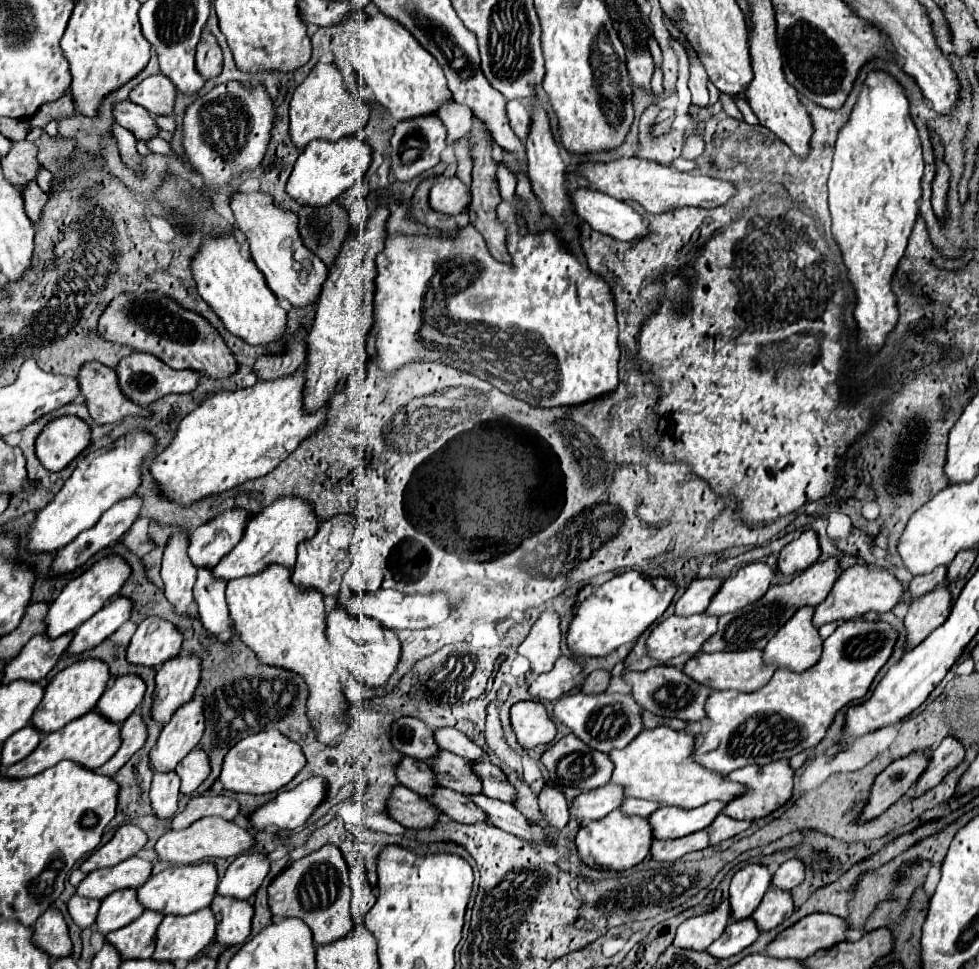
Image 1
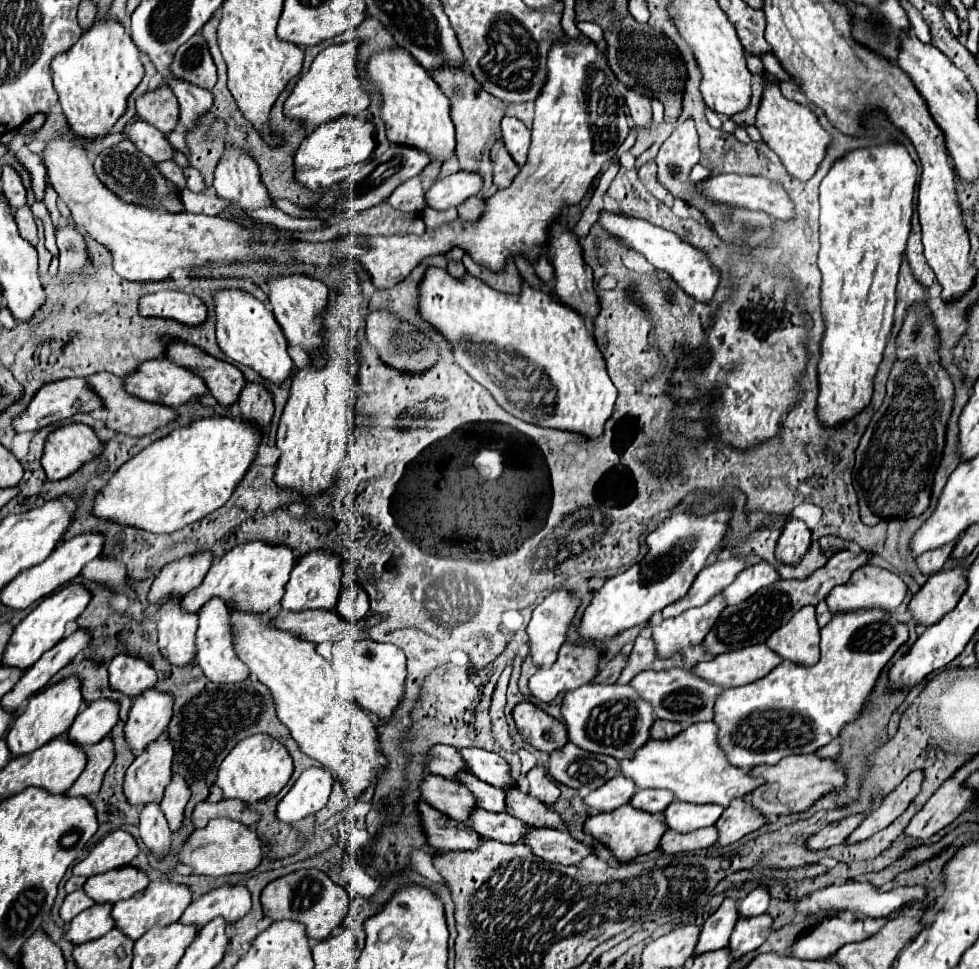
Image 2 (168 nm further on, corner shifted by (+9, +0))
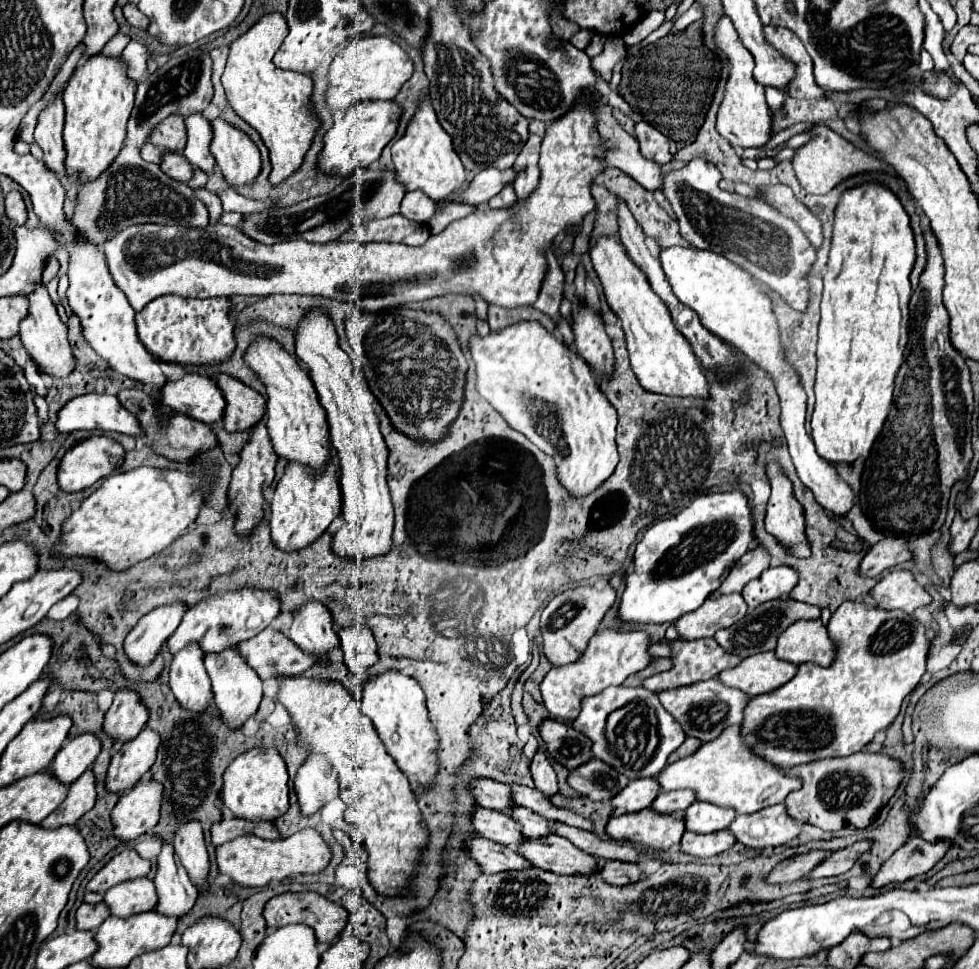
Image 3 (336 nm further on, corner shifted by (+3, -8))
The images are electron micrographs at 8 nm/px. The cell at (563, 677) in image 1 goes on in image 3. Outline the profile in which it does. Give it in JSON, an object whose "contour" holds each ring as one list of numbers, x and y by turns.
{"contour":[[611,628,597,632,591,640,587,650,579,656,579,662,551,668,549,674,541,682,541,696,545,708,551,712,553,718,575,720,579,714,581,698,595,696,609,686,619,686,627,676,643,670,651,656,647,654,649,636,639,630,625,630,625,628]]}

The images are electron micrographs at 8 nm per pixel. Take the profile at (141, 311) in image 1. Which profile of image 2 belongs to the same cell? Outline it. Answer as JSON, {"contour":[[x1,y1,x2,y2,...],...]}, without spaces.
{"contour":[[173,344,167,348,167,358,179,366,185,366,205,378,209,392,221,406,233,406,245,386,245,378,239,368,217,360,203,350,187,344]]}

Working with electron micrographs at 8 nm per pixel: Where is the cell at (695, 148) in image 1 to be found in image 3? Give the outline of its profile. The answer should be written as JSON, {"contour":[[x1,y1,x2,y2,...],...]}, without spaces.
{"contour":[[693,158,685,162,683,168,669,170,665,174,663,194,677,214,681,236,695,248,707,248,723,254,733,264,765,282,771,290,779,292,795,310,803,312,807,308,805,276,815,262,815,248,807,242,795,222,783,218,759,198,721,190,719,178,719,170,703,158]]}

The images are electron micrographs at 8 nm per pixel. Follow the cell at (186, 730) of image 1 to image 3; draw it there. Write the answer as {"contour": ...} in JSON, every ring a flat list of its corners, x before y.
{"contour":[[151,772,143,776,131,790,127,790,113,808,115,836,121,840,133,840,145,832,151,832,159,822,163,804,163,784,153,780]]}

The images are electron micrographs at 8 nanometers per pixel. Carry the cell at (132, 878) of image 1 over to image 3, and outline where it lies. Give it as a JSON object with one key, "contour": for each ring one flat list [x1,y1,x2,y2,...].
{"contour":[[137,878,113,886,105,892,103,902,109,906,113,916,131,916,157,906,157,892,153,880]]}

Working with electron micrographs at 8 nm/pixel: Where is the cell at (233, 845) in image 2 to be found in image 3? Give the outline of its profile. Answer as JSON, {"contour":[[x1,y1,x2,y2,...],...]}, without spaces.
{"contour":[[311,828,279,840,263,840,255,834,245,834,221,844,215,854,219,874,227,874,235,884,243,888,261,888,267,886,271,880,283,880,291,874,315,874,321,872,331,860,329,846,323,842,319,832]]}

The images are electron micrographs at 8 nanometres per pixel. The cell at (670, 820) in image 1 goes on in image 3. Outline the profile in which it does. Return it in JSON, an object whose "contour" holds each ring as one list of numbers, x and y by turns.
{"contour":[[693,802,685,810,685,828,695,834,711,834,729,828,733,820,735,820,733,810,713,806,709,802]]}

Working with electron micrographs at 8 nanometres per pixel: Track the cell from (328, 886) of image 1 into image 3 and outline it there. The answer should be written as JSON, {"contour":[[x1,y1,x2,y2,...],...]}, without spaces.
{"contour":[[285,892,285,894,277,894,273,896,267,904,265,904,265,912,263,912,267,926,287,926,287,924,305,924,309,928,313,928,315,936,319,942,333,942,341,930,347,924,347,910,341,904,335,904,331,900,327,900,325,896,319,896,317,892]]}

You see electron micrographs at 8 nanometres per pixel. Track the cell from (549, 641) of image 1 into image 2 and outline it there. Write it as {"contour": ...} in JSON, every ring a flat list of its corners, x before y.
{"contour":[[567,588,553,590,535,610,527,626,531,656,537,666,551,666,567,638,569,624,575,618,581,598]]}

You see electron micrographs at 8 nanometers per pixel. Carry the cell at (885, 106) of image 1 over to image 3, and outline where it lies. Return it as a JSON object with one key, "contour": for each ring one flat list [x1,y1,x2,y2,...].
{"contour":[[865,182,847,188,835,208,829,262,823,276,825,290,821,300,817,342,819,366,815,382,817,402,811,418,811,438,819,456,829,462,853,464,859,456,867,456,889,414,895,374,903,362,903,350,907,344,907,314,911,298,909,274,913,264,915,236,909,214,899,196,881,182]]}

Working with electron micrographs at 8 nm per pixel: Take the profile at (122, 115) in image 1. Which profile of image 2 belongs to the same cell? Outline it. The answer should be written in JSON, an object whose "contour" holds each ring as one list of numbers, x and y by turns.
{"contour":[[137,120,127,126,129,140,143,152,147,154,153,162,165,162,173,160,175,148,169,144,169,140,151,124]]}

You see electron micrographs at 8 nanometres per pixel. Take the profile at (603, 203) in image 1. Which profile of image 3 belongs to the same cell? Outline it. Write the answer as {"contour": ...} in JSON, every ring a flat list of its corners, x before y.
{"contour":[[671,246,659,252,659,262,667,276,667,282,673,288,673,294,689,308,693,308,701,324,725,340,727,344,737,346,747,358,757,362,765,372,775,380,777,394,781,398,781,428,785,432,789,454,797,468,801,482,813,490,815,500,829,512,841,516,847,514,853,506,851,488,837,478,835,468,817,454,811,436,805,432,805,402,807,396,799,384,797,372,783,358,783,346,779,342,777,320,761,284,753,282,747,272,737,264,729,262,725,256,711,250,699,250,693,246]]}

